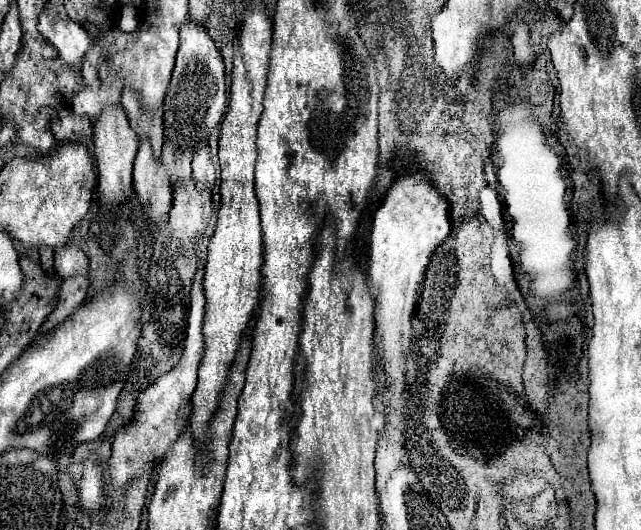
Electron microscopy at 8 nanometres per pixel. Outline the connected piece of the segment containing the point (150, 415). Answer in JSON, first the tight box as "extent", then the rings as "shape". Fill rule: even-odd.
{"extent":[110,269,206,491],"shape":[[[198,269],[194,275],[194,285],[190,293],[190,315],[188,315],[188,329],[186,329],[186,341],[184,341],[184,355],[180,363],[166,375],[158,377],[156,383],[152,383],[148,389],[140,393],[138,399],[138,411],[130,425],[122,427],[112,445],[112,457],[110,457],[110,475],[112,475],[112,487],[118,491],[128,481],[136,479],[144,473],[144,465],[152,459],[160,461],[166,449],[176,441],[182,429],[180,411],[188,405],[190,395],[196,389],[198,379],[198,367],[204,355],[204,313],[206,313],[206,301],[204,301],[204,269]]]}

